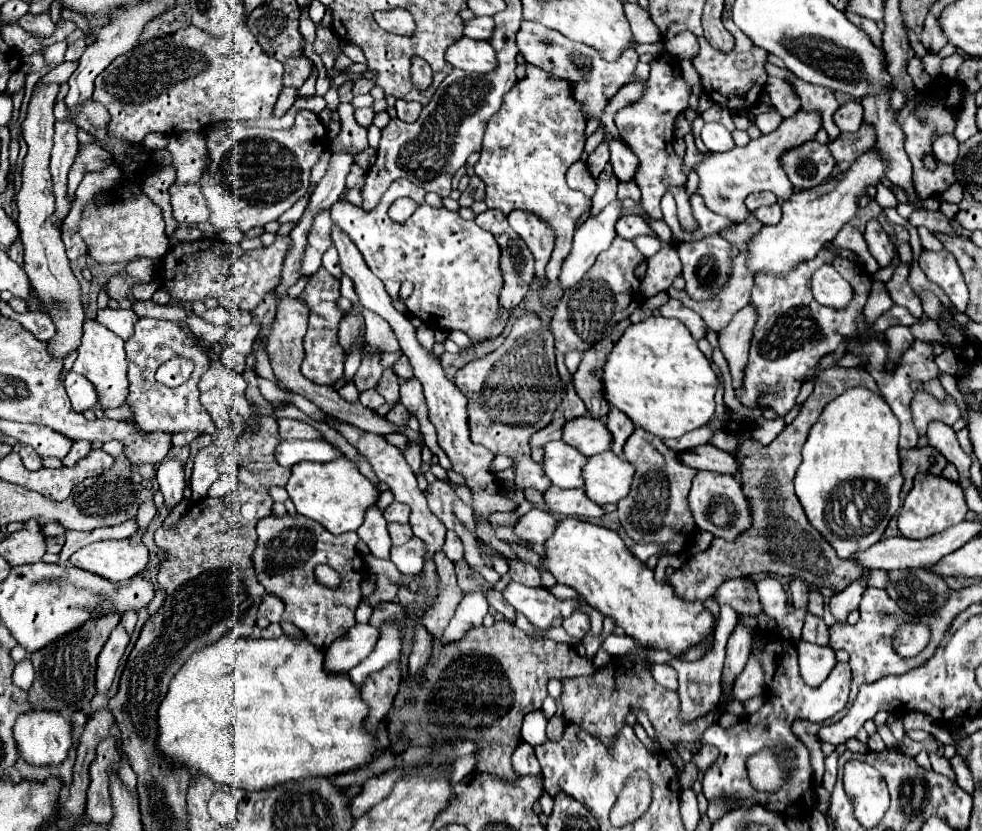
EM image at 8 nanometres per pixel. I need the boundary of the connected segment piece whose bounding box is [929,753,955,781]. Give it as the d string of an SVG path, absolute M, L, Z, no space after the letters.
M931 753L929 757L931 757L931 765L933 765L933 771L937 771L937 773L945 775L947 779L955 781L955 773L953 773L953 767L951 767L951 763L949 763L945 757L941 757L941 755L937 755L937 753Z

